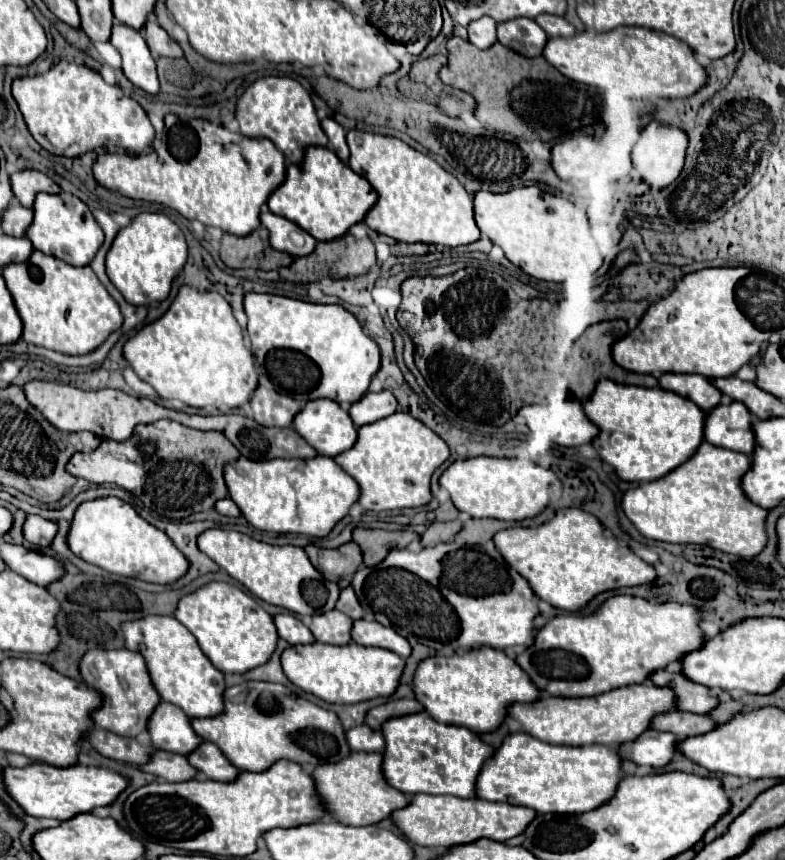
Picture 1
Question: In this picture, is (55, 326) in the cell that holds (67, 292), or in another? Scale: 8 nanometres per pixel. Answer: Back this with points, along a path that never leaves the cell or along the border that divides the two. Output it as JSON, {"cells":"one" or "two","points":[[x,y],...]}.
{"cells":"one","points":[[53,308]]}

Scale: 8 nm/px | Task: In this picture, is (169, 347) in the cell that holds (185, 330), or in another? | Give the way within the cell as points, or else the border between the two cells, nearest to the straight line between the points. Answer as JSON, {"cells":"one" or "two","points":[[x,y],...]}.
{"cells":"one","points":[[169,342]]}

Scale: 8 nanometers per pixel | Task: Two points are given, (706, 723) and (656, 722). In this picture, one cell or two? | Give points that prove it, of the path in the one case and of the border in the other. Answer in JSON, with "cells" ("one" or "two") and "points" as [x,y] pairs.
{"cells":"one","points":[[684,724]]}

